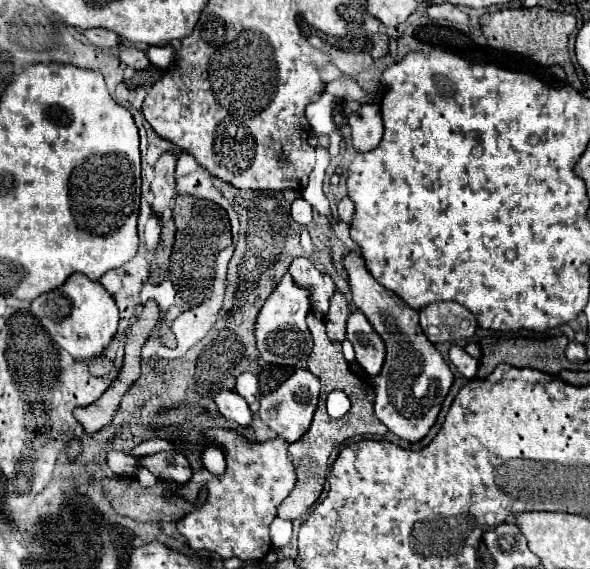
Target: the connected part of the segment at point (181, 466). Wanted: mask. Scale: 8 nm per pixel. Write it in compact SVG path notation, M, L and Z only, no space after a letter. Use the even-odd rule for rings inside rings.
M178 450L144 456L138 462L138 468L148 468L156 478L174 480L178 484L186 484L192 478L192 466L188 458Z

